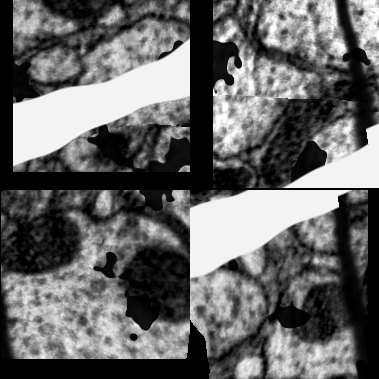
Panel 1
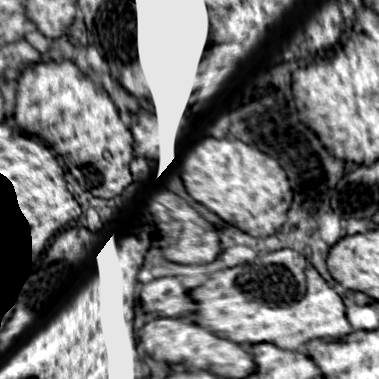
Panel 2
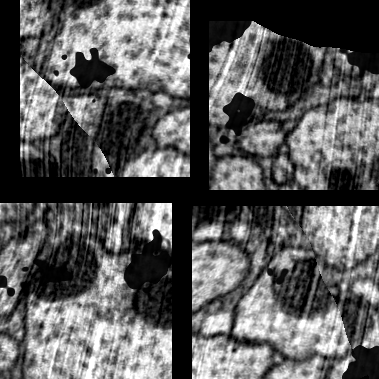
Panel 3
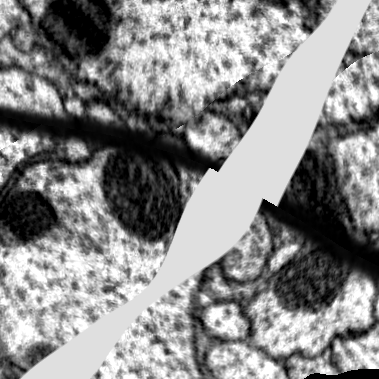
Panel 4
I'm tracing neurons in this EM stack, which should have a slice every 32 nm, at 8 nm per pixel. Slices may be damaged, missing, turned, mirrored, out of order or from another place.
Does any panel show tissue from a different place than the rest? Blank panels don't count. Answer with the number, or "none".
none

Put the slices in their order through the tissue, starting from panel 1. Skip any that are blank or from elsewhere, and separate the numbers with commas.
1, 2, 3, 4

